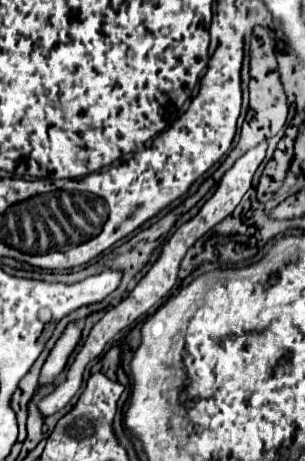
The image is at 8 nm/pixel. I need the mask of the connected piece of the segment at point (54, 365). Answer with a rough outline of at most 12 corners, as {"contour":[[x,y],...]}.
{"contour":[[79,321],[65,327],[49,351],[39,387],[53,385],[79,345]]}

